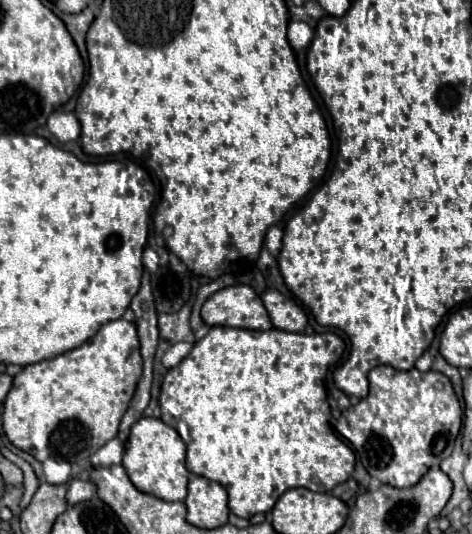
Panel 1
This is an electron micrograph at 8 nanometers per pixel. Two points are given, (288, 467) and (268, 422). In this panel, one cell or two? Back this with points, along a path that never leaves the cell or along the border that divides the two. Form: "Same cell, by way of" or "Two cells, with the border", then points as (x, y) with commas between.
Same cell, by way of (282, 452)

